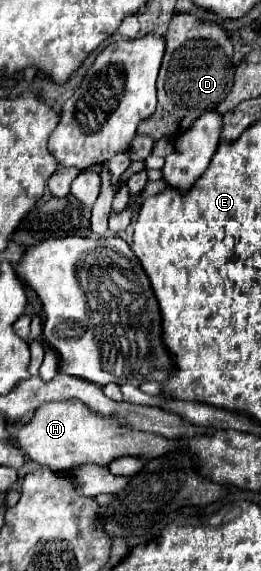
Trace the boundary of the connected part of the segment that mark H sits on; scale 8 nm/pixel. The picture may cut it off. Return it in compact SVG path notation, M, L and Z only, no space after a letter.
M66 400L42 404L34 412L32 420L20 428L16 446L24 452L26 458L40 466L54 468L56 472L72 472L82 464L110 464L120 456L156 458L166 450L176 448L178 442L168 442L160 436L126 428L124 424L116 424L116 420L104 420L90 408L84 408L84 404L80 404L78 400Z

